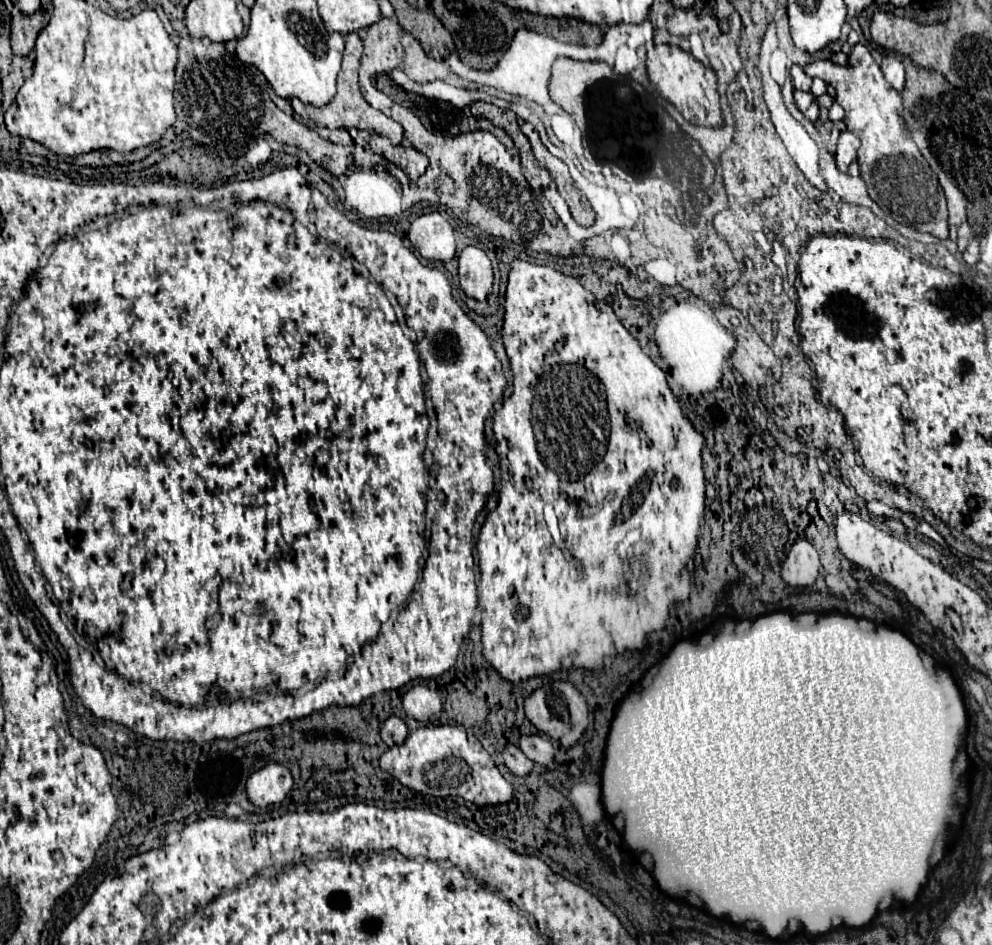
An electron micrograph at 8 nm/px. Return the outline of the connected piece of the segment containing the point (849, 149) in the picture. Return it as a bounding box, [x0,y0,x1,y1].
[836,132,860,172]

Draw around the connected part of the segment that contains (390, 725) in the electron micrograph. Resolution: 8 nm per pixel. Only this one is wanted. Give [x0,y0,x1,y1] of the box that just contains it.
[380,716,406,746]

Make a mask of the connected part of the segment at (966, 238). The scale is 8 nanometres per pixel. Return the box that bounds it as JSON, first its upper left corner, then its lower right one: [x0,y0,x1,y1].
[958,222,974,252]

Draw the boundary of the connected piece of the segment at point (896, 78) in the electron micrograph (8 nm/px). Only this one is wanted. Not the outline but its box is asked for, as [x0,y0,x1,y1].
[882,54,904,92]

